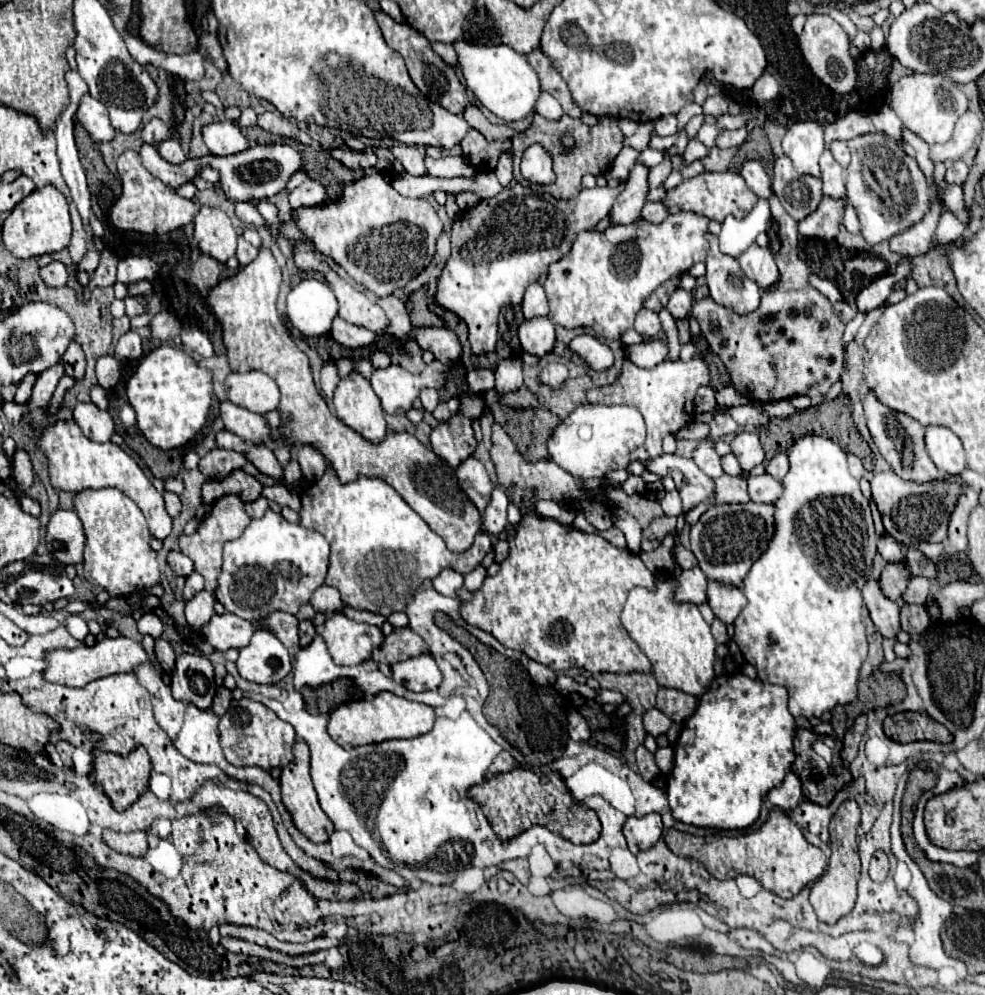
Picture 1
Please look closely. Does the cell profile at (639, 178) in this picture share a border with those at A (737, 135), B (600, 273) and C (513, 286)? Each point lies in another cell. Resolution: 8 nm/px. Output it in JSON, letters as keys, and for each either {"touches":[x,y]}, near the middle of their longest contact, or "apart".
{"A":"apart","B":{"touches":[626,224]},"C":{"touches":[615,199]}}

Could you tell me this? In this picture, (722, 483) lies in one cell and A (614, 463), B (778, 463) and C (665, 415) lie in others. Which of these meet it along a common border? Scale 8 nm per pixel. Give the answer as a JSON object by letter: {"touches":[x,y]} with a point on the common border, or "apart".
{"A":"apart","B":"apart","C":"apart"}

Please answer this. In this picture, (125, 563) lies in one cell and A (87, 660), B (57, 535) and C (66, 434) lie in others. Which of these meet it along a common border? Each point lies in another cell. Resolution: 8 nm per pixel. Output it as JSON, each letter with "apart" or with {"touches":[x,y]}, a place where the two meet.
{"A":"apart","B":{"touches":[83,533]},"C":{"touches":[127,496]}}

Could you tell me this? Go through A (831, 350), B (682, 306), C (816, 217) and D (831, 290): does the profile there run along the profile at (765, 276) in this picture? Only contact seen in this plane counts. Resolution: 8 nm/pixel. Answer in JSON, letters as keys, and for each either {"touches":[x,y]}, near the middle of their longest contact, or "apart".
{"A":{"touches":[778,269]},"B":"apart","C":"apart","D":"apart"}

